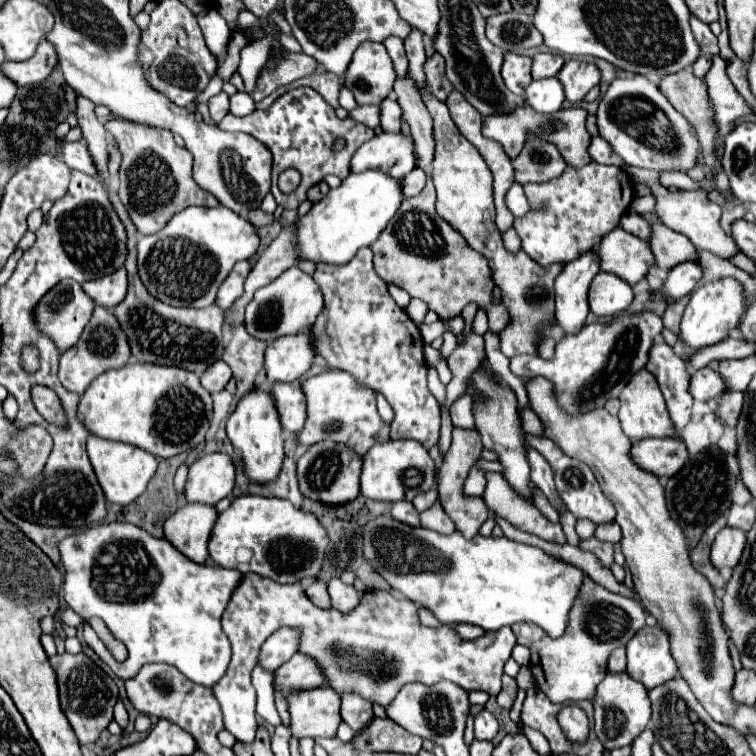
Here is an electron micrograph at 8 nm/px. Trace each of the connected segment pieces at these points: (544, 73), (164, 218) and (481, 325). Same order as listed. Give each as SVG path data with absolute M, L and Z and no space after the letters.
M539 52L533 58L533 68L531 68L531 76L533 80L541 80L541 78L551 78L555 76L561 66L563 66L563 58L559 54L551 54L551 52Z
M115 116L105 124L107 132L115 138L123 162L119 168L121 186L119 186L119 198L125 204L135 228L141 234L155 234L159 232L177 212L189 206L221 206L215 196L201 190L193 180L193 156L187 152L187 148L181 148L173 142L173 134L143 126L137 122L131 122L127 118Z
M477 310L477 314L475 314L475 320L473 320L473 324L471 324L471 330L475 332L475 334L485 334L487 332L487 314L485 314L485 310Z

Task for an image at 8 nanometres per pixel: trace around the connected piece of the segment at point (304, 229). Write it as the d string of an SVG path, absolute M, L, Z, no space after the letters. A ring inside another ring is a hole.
M367 170L367 172L361 172L361 174L349 174L339 188L335 190L329 190L329 194L319 200L317 204L313 204L313 208L305 214L305 216L299 216L297 222L295 222L295 252L297 252L297 262L303 262L303 260L311 260L315 264L319 262L325 262L325 264L347 264L355 252L363 246L369 246L373 244L381 230L385 230L385 226L389 224L389 220L395 216L395 212L399 210L399 204L403 200L403 194L401 194L401 184L399 184L399 178L391 178L379 170Z

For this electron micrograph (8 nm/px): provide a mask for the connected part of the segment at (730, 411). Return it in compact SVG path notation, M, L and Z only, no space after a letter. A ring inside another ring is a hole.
M729 390L725 392L725 396L719 400L719 418L725 426L735 426L739 420L739 412L743 406L743 392L737 390Z

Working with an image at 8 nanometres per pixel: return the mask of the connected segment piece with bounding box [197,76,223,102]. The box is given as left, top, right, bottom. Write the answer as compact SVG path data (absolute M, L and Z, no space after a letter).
M215 76L215 78L211 80L211 84L205 88L205 92L203 92L203 94L197 98L197 102L207 102L207 100L209 100L213 94L219 94L219 92L221 92L221 88L223 88L223 82L221 82L221 80Z

